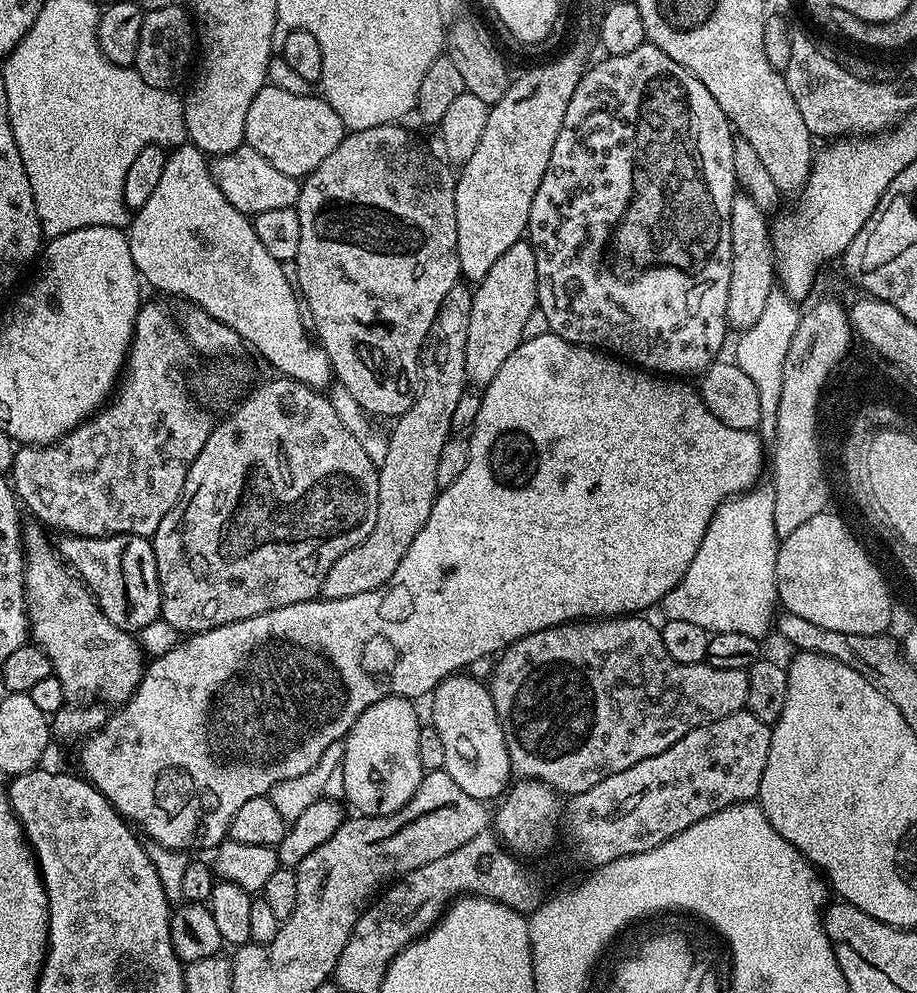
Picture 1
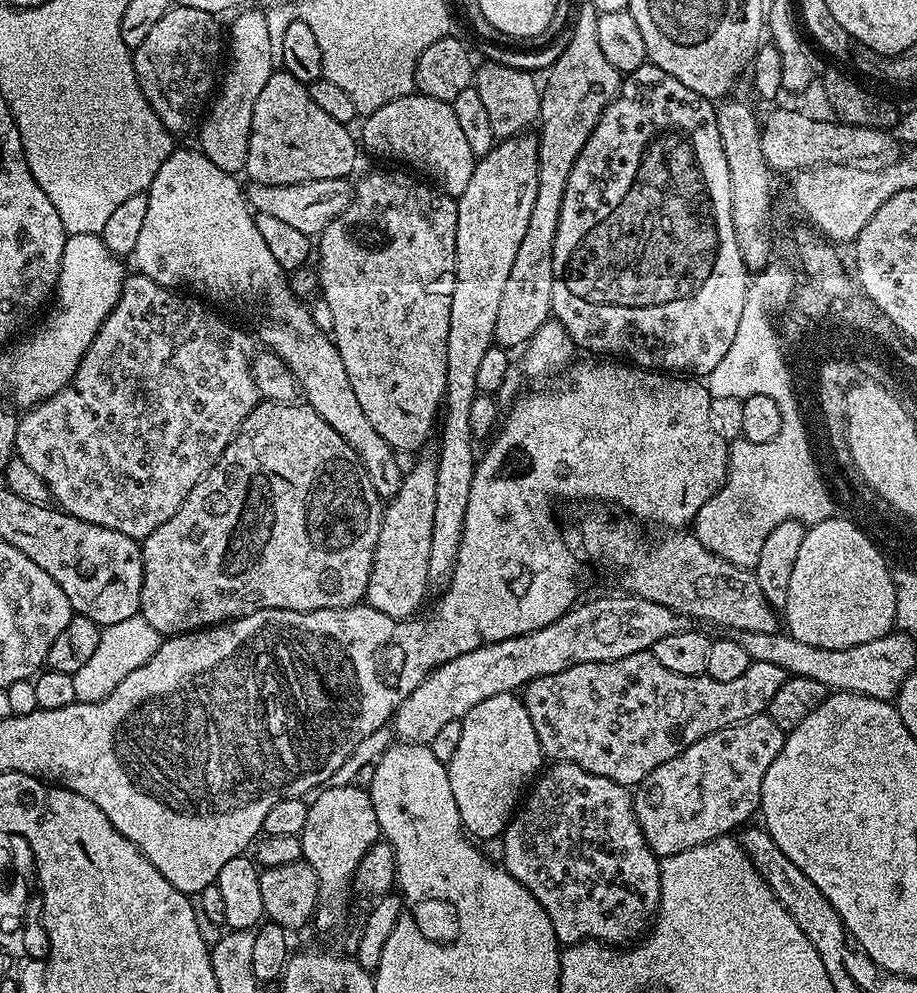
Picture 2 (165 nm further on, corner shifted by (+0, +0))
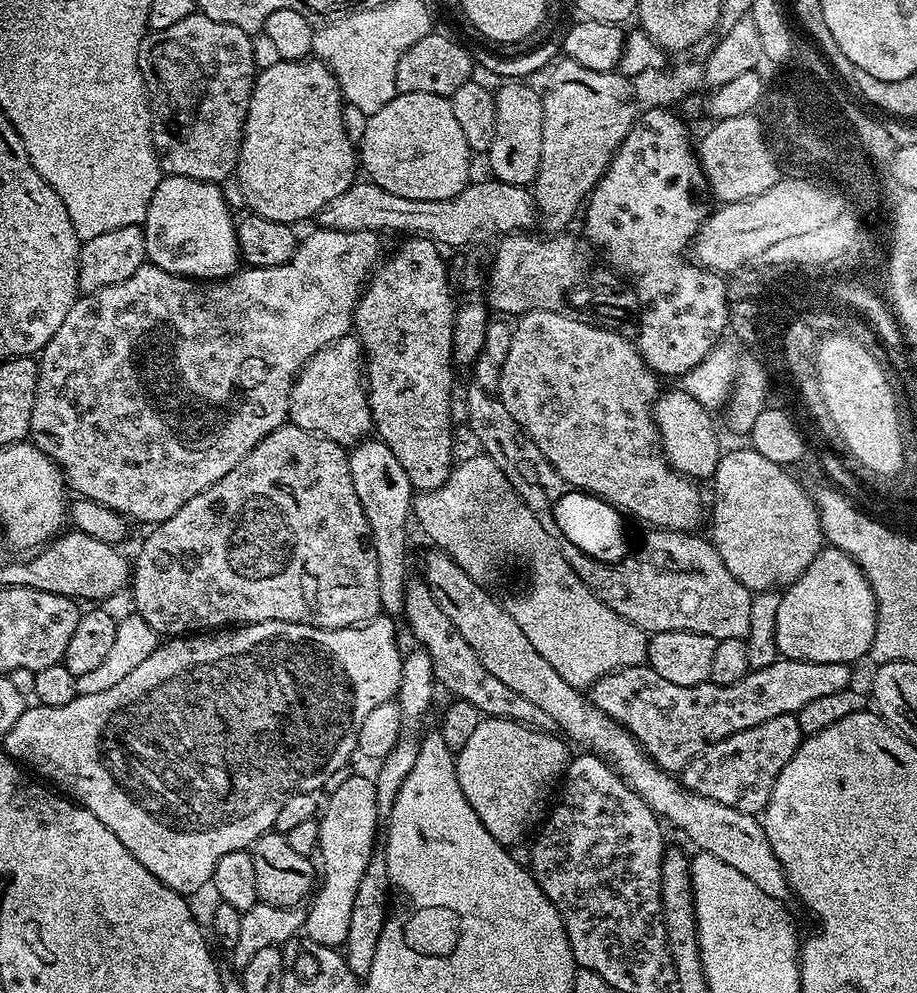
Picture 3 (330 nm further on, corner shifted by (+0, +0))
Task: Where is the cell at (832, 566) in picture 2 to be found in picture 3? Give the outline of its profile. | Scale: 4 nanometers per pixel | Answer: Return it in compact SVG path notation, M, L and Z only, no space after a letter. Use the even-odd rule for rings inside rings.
M825 546L810 562L810 566L799 578L783 589L778 606L778 630L776 641L781 657L802 662L838 662L851 665L860 662L872 651L876 629L876 595L856 559L840 548Z

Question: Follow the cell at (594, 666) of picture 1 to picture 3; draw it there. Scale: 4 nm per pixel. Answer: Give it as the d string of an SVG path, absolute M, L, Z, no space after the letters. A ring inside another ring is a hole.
M781 658L765 668L752 669L746 674L746 678L742 678L742 682L734 682L730 686L711 682L698 686L674 686L674 682L666 682L666 678L660 677L647 663L643 663L620 668L617 672L598 678L592 683L590 699L595 708L602 710L602 714L606 714L615 724L620 724L640 743L641 750L655 762L657 768L680 774L694 757L714 746L714 742L722 742L722 738L730 738L730 734L738 734L738 730L762 726L762 722L770 722L770 718L798 713L802 706L806 706L806 702L814 702L814 698L822 698L822 694L834 694L849 687L851 682L852 668L847 664L819 664Z

